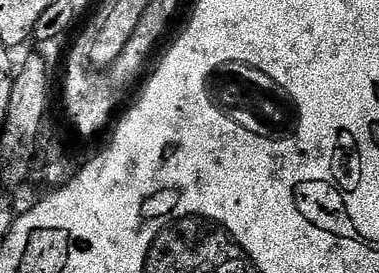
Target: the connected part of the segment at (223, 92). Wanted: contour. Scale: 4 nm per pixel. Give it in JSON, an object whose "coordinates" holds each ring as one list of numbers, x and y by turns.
{"coordinates":[[228,63,216,70,206,82,206,92,210,101,232,123,260,135,264,139,277,141,280,137,290,136,296,125,296,110,290,96,274,81,264,75,264,71,253,69,244,63]]}

